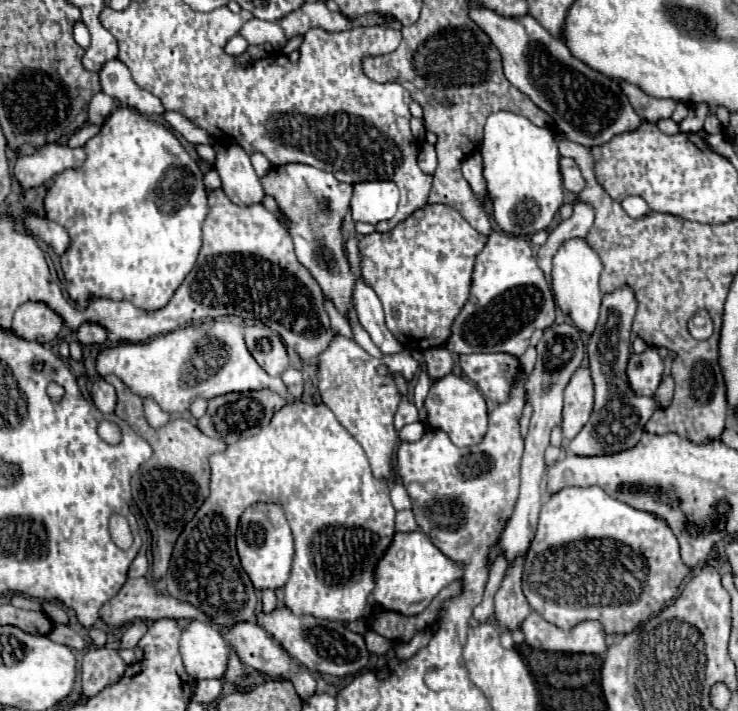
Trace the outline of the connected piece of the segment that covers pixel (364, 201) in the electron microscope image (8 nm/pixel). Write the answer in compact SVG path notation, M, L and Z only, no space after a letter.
M359 182L353 186L351 214L355 222L377 224L395 216L399 190L393 182Z

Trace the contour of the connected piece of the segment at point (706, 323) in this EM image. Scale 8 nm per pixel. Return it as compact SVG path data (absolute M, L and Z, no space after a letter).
M695 316L691 322L689 322L689 332L691 332L691 336L693 338L697 338L697 340L705 340L705 338L709 338L711 334L713 334L713 320L711 320L711 316Z

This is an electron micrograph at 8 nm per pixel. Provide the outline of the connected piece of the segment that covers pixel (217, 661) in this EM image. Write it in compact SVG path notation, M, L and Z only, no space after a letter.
M191 620L179 642L183 666L195 680L221 678L227 666L227 644L217 628L207 622Z

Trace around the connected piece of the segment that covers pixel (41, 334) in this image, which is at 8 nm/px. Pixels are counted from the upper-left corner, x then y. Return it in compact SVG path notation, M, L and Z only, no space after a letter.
M25 302L15 310L13 316L13 330L17 330L21 338L39 344L55 340L63 324L63 318L45 302Z

